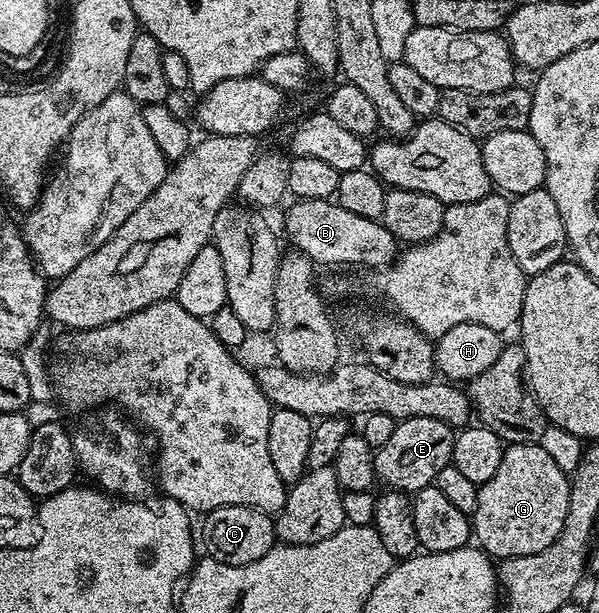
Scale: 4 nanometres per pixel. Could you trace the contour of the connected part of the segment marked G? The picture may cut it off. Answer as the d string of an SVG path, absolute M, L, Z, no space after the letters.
M541 443L511 444L500 458L496 474L487 484L478 490L476 510L472 517L472 536L477 547L491 558L509 558L536 554L544 551L560 534L564 518L568 518L568 498L570 497L570 480L568 472L554 461L554 456Z

